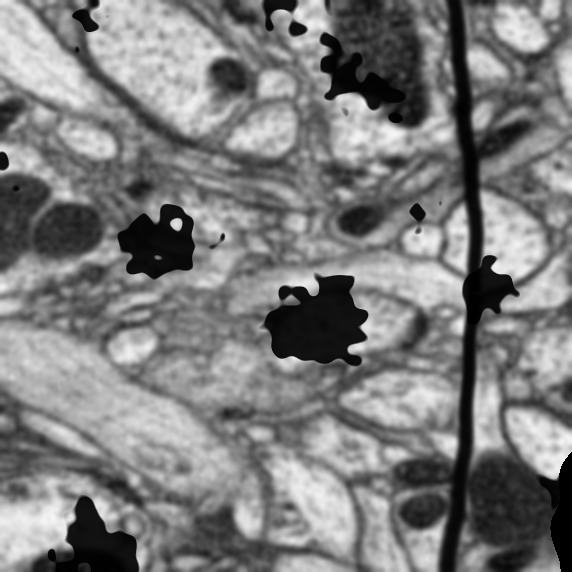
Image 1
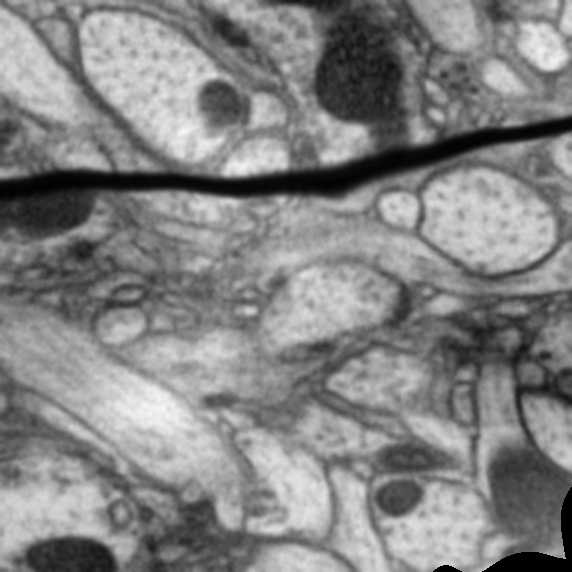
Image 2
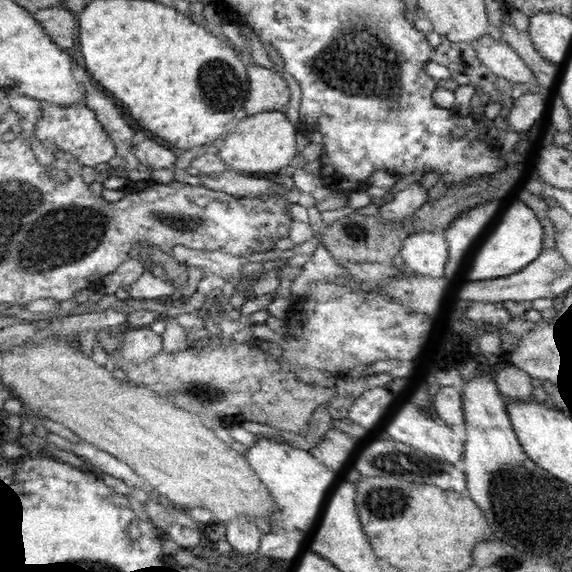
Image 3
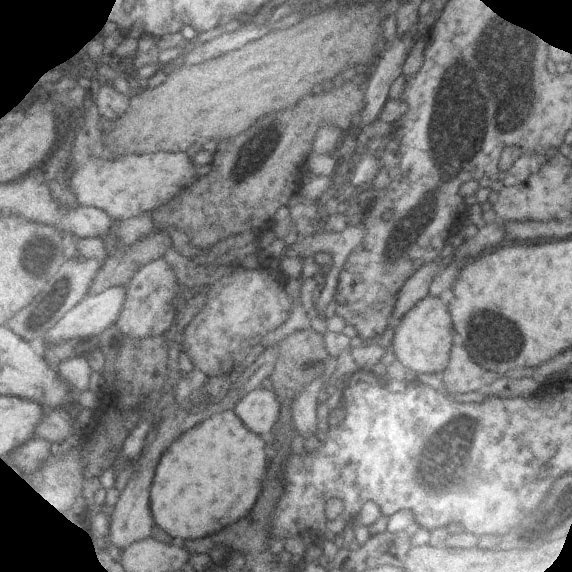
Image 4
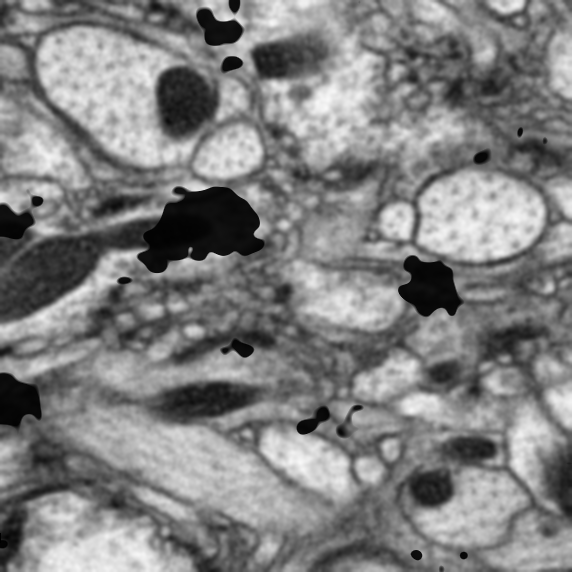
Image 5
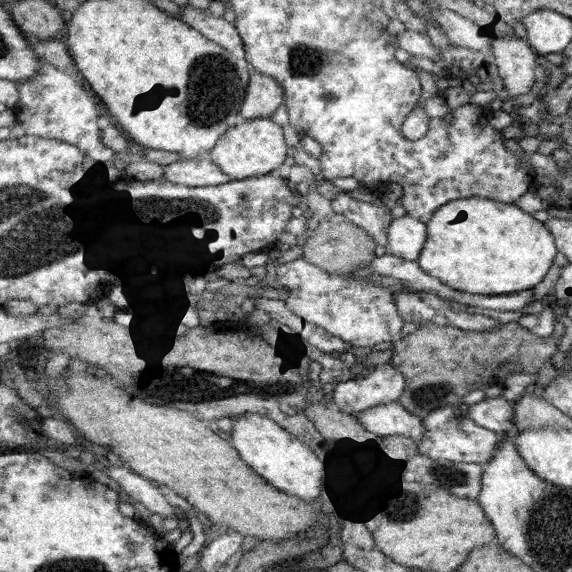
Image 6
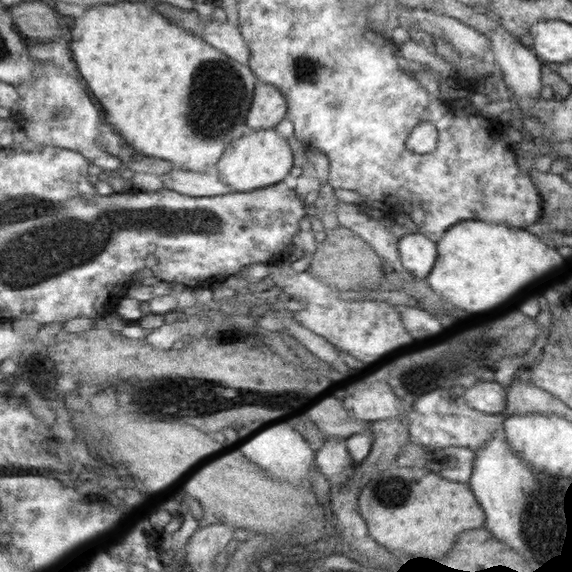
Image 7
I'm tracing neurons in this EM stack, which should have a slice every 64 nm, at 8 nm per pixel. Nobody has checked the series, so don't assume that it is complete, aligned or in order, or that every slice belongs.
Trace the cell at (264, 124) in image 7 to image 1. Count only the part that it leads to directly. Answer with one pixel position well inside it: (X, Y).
(274, 84)

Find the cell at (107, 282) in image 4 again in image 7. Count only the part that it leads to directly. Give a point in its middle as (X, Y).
(328, 412)

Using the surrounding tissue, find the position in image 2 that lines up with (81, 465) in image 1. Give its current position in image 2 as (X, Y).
(72, 448)

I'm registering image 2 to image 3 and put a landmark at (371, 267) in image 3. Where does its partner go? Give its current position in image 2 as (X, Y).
(347, 221)

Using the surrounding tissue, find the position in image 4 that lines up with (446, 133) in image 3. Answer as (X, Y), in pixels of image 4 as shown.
(339, 497)

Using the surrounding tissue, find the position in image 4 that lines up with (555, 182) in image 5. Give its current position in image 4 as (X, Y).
(180, 554)

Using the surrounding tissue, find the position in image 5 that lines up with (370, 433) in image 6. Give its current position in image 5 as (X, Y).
(392, 418)

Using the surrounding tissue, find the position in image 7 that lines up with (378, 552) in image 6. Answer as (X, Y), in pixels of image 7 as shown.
(372, 542)

